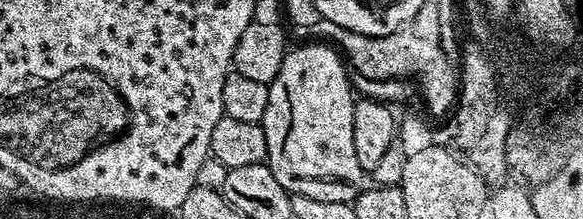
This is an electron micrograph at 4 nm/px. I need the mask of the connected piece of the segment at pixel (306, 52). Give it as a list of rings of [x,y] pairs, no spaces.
[[[309,44],[310,45],[302,45],[299,49],[291,48],[289,52],[287,52],[284,63],[276,75],[276,79],[269,84],[268,111],[264,111],[264,119],[260,122],[262,130],[264,131],[264,139],[268,139],[268,151],[266,152],[265,164],[269,165],[272,175],[276,175],[276,183],[280,183],[280,187],[284,187],[292,195],[308,195],[308,199],[331,201],[332,203],[340,203],[341,201],[353,203],[364,188],[363,182],[361,183],[362,177],[364,177],[364,171],[356,159],[356,146],[352,144],[352,111],[354,110],[356,93],[354,89],[351,88],[349,75],[347,73],[348,69],[344,64],[343,58],[339,56],[329,44]]]

